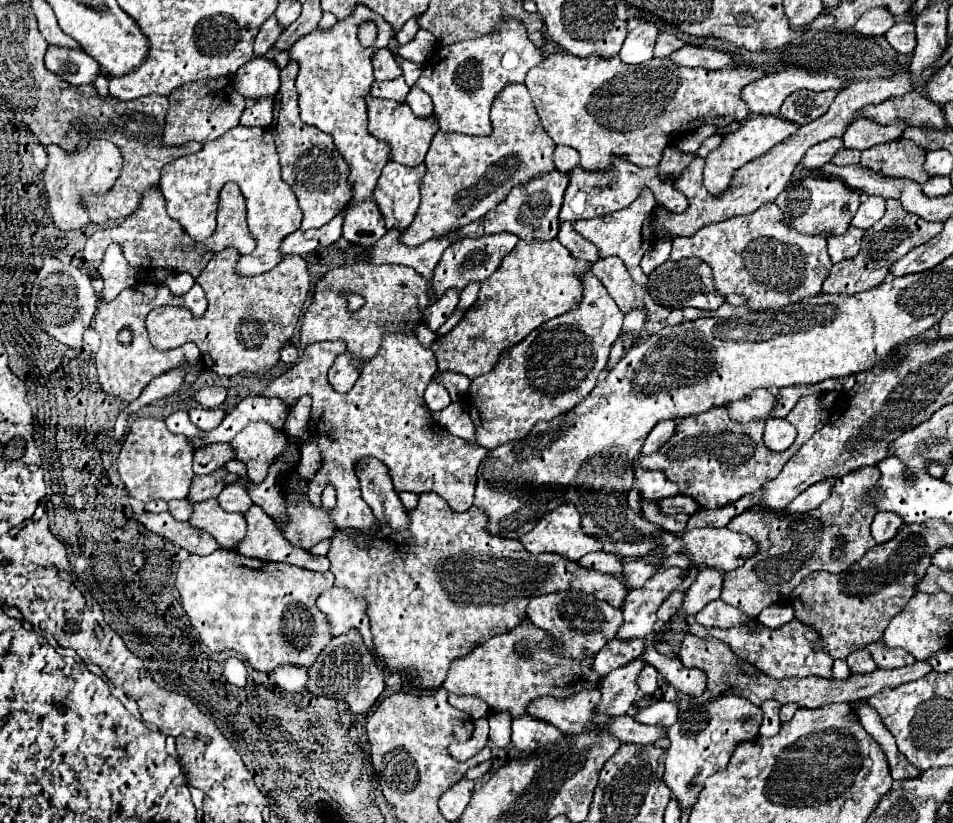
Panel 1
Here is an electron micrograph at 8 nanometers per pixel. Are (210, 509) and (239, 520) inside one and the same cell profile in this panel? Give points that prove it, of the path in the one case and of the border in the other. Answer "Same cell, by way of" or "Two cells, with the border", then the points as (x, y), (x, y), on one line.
Same cell, by way of (237, 519)

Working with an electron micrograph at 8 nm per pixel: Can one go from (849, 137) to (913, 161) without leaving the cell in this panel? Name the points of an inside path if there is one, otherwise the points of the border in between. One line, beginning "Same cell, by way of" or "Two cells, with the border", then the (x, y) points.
Two cells, with the border (862, 152), (875, 145), (882, 145), (883, 143), (902, 138)

